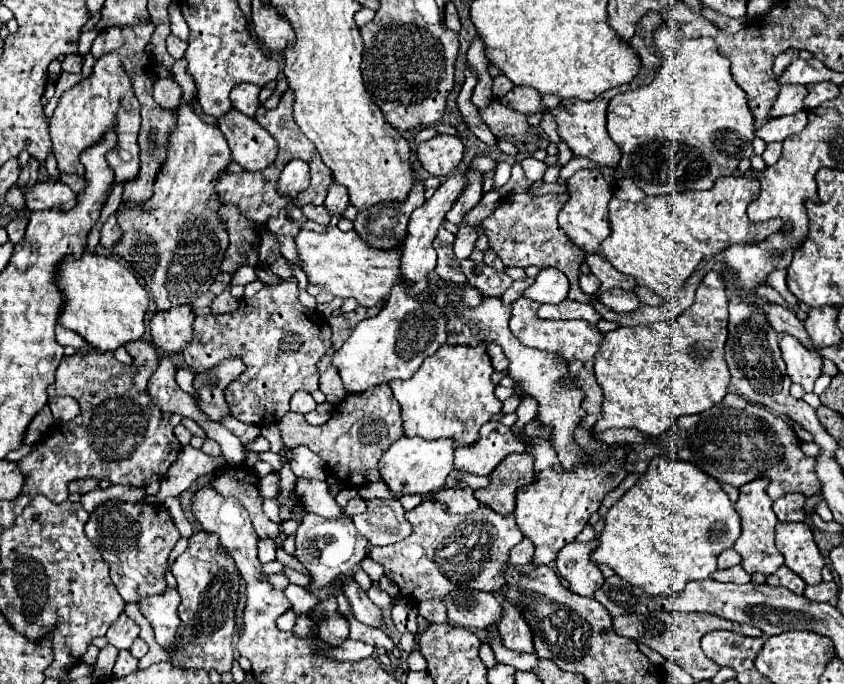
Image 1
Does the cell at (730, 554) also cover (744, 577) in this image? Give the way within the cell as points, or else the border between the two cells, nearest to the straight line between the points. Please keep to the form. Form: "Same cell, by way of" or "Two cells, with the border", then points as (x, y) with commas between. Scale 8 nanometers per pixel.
Two cells, with the border (718, 570), (729, 569), (729, 567), (741, 564)

